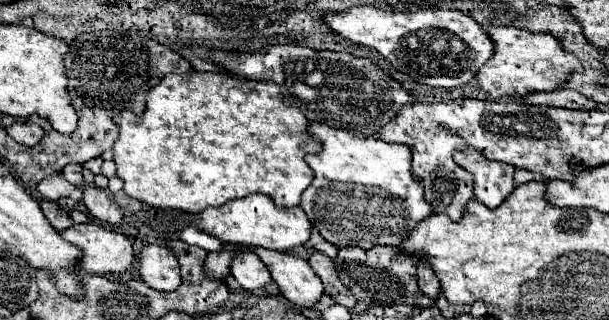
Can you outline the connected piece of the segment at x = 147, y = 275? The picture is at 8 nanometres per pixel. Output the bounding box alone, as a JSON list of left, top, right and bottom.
[138,245,180,291]

